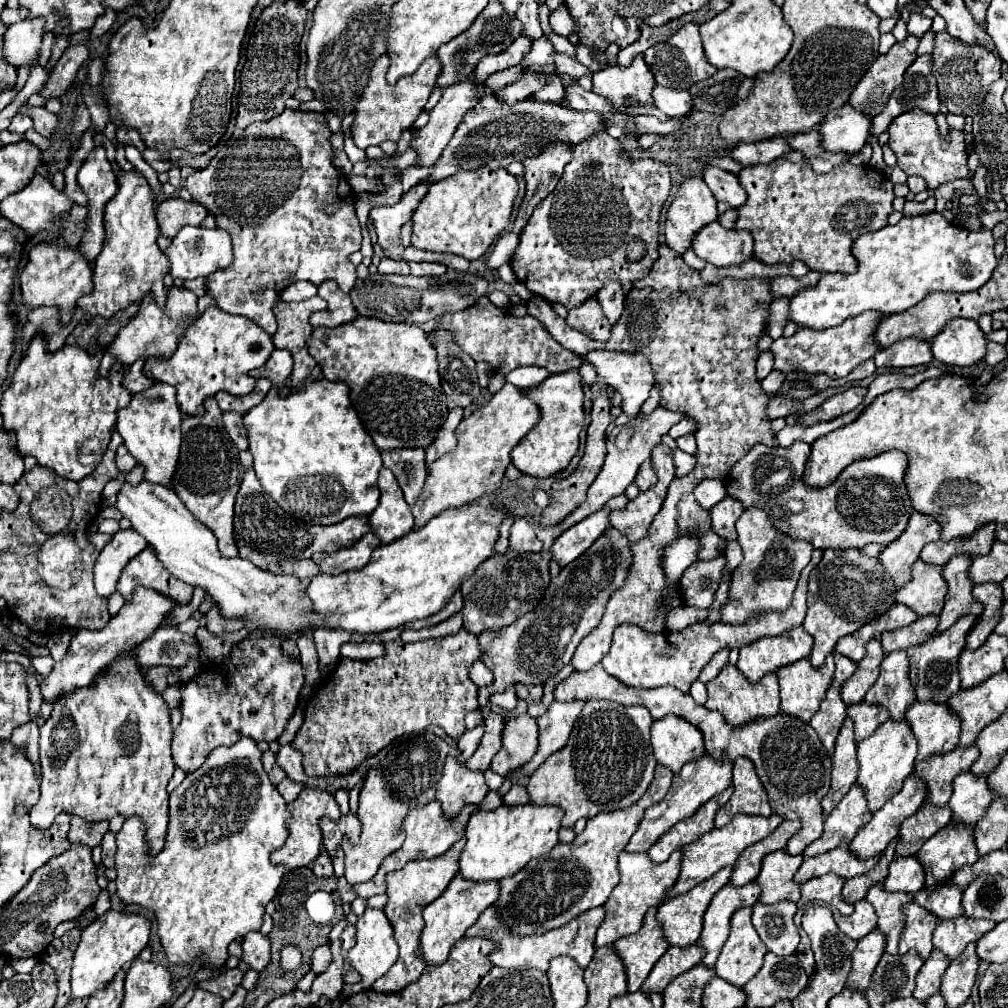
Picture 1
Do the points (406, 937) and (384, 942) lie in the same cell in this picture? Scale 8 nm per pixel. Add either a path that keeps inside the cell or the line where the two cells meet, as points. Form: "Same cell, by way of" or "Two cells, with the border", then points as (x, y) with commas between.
Two cells, with the border (372, 990), (373, 983), (383, 977), (395, 965), (399, 954), (399, 946), (395, 941), (394, 929), (384, 909)

